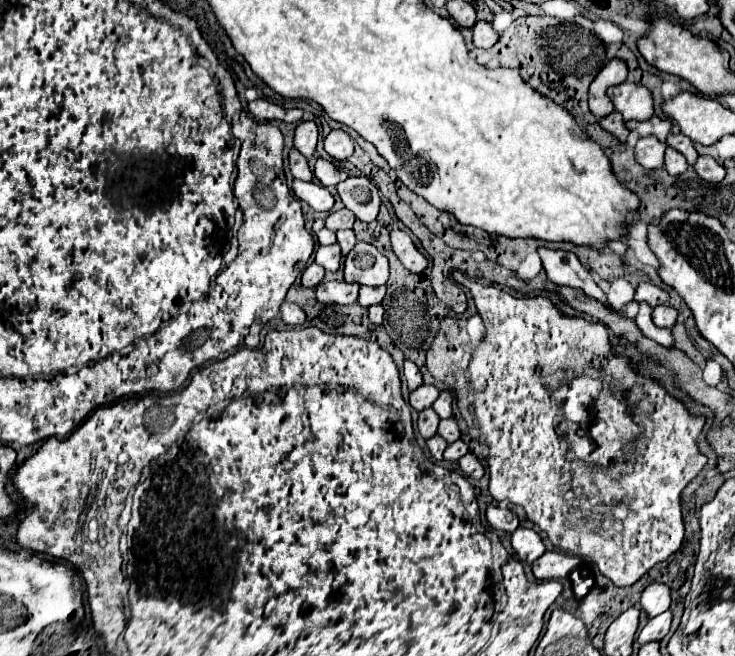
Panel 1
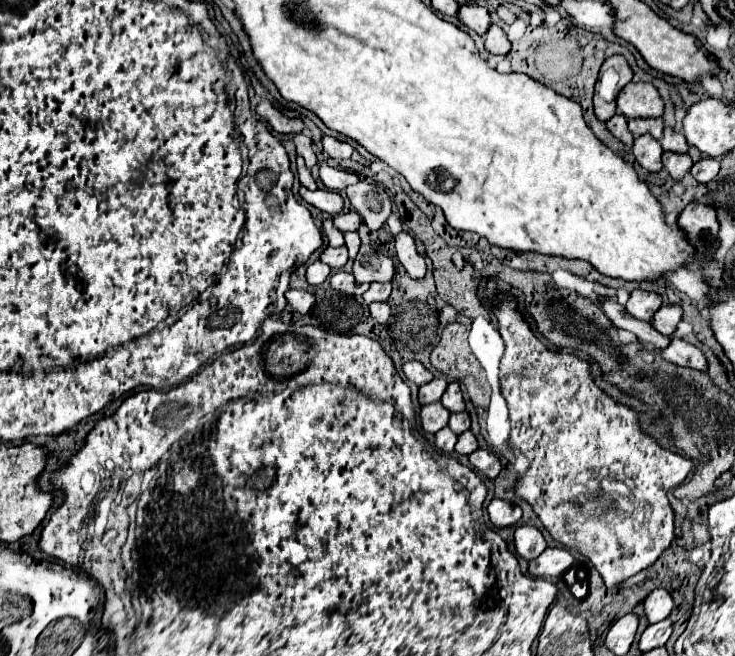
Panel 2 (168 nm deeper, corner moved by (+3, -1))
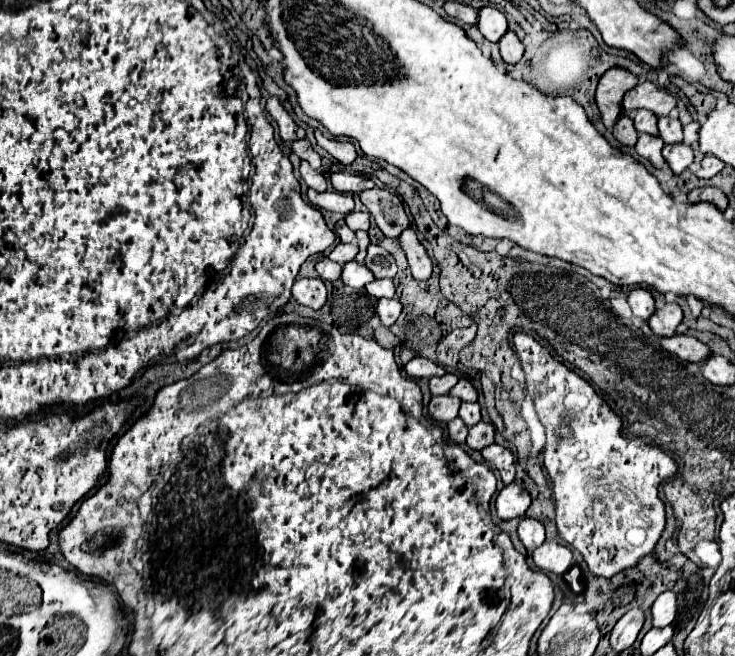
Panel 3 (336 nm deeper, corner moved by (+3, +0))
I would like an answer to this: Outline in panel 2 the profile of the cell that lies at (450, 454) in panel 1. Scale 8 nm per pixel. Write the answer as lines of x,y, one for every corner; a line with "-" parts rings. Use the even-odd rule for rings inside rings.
465,431
465,433
459,435
459,441
455,445
455,451
459,455
469,455
469,453
473,453
477,449
479,449
479,443
477,443
477,437
473,435
473,431

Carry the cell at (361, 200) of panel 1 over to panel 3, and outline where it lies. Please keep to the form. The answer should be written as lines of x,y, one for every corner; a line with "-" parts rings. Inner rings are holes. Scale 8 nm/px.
371,188
359,192
359,200
385,236
397,238
409,226
403,202
395,192
387,188

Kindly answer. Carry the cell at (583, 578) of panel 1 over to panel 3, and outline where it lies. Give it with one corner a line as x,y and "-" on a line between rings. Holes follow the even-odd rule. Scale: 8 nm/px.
573,566
563,575
564,580
573,592
581,594
584,592
585,585
582,580
582,572
578,566

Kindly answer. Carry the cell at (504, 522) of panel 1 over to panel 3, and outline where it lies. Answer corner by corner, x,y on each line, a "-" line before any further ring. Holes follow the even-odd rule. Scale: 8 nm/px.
509,484
505,486
497,500
495,500
495,508
497,508
497,516
501,520
513,520
513,518
521,518
525,514
525,510
531,504
531,496
517,484

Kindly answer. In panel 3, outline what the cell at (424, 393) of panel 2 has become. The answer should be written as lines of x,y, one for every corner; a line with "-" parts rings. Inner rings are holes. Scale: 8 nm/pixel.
445,374
441,378
431,378
429,380
429,390
431,390
431,396
437,396
437,394
447,394
455,384
457,384
457,376
455,374

